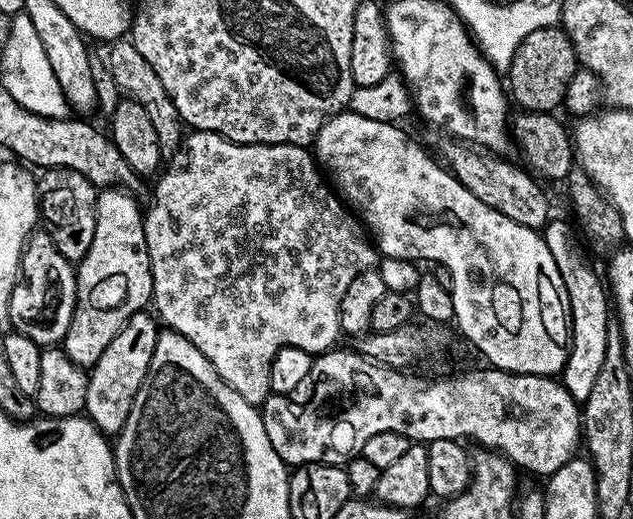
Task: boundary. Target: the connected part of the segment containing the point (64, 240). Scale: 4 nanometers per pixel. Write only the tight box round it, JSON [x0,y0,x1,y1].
[37,168,97,265]

